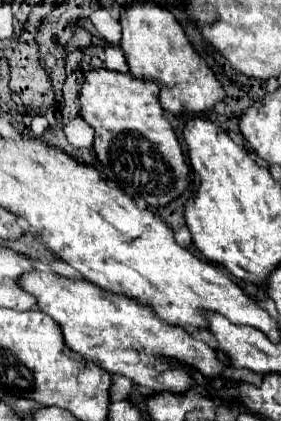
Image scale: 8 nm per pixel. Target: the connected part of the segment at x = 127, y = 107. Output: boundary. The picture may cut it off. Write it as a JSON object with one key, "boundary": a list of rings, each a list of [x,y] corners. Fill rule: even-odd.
{"boundary":[[[97,68],[85,72],[81,86],[81,118],[95,130],[95,156],[105,166],[107,180],[125,190],[127,196],[141,196],[149,206],[159,208],[183,194],[189,184],[189,164],[177,136],[163,116],[157,100],[159,86],[131,78],[123,72]]]}

